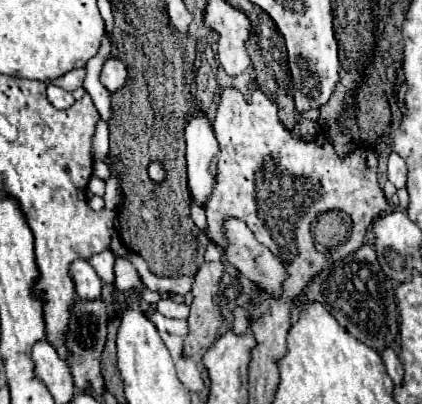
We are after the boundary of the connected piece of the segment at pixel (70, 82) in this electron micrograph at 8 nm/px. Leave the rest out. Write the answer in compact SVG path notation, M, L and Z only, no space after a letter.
M81 69L81 71L69 71L69 75L63 75L61 79L55 79L53 81L53 85L59 85L61 89L65 89L65 91L75 91L77 87L81 87L83 85L83 81L85 81L85 69Z

